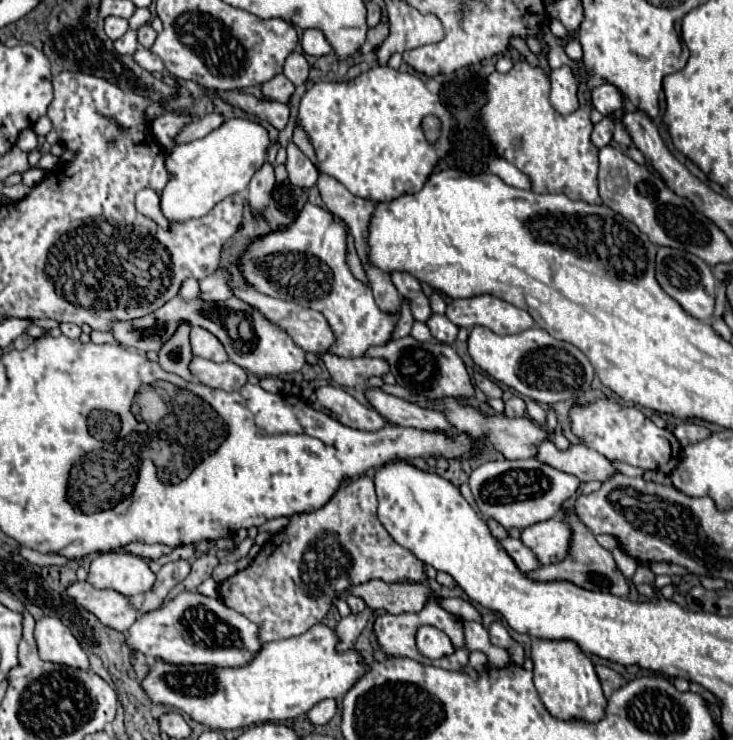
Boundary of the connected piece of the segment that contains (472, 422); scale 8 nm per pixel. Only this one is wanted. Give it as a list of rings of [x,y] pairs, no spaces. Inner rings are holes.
[[[384,384],[382,388],[384,392],[388,394],[394,394],[398,398],[406,398],[410,402],[416,402],[424,408],[432,408],[432,410],[444,410],[446,416],[448,416],[448,422],[458,430],[458,432],[466,432],[470,434],[472,438],[486,438],[498,452],[502,452],[508,460],[518,460],[518,458],[536,458],[536,452],[538,452],[538,446],[548,438],[556,444],[556,448],[560,450],[568,450],[570,442],[558,434],[558,432],[548,432],[546,428],[538,426],[534,420],[530,418],[504,418],[504,416],[494,416],[494,418],[486,418],[484,414],[476,412],[472,406],[460,406],[458,400],[454,398],[444,398],[444,400],[438,400],[438,402],[430,402],[430,400],[424,400],[424,398],[418,398],[414,394],[410,394],[406,388],[402,386],[388,386]]]

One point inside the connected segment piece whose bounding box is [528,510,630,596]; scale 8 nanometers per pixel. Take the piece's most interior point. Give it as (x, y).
(589, 565)

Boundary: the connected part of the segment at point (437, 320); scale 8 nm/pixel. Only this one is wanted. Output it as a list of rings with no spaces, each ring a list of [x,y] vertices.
[[[432,314],[426,322],[426,326],[430,328],[430,334],[438,340],[438,342],[444,342],[444,344],[452,344],[456,340],[456,334],[458,334],[458,326],[452,324],[446,316],[442,314]]]

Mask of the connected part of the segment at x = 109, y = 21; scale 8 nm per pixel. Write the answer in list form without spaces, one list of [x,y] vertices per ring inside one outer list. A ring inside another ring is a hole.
[[[108,16],[104,22],[104,30],[106,30],[108,38],[112,38],[113,41],[120,38],[128,28],[128,21],[124,18]]]

